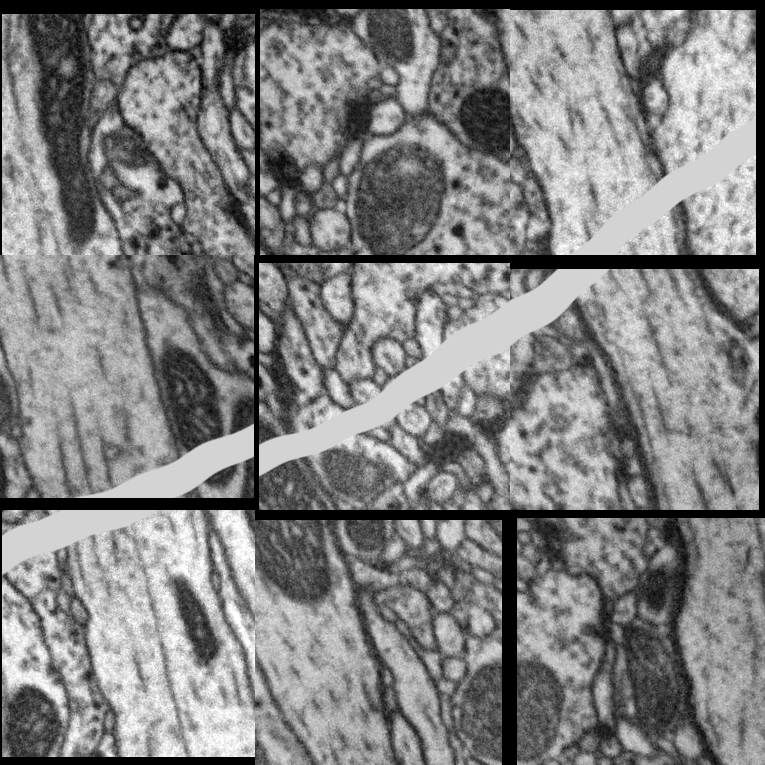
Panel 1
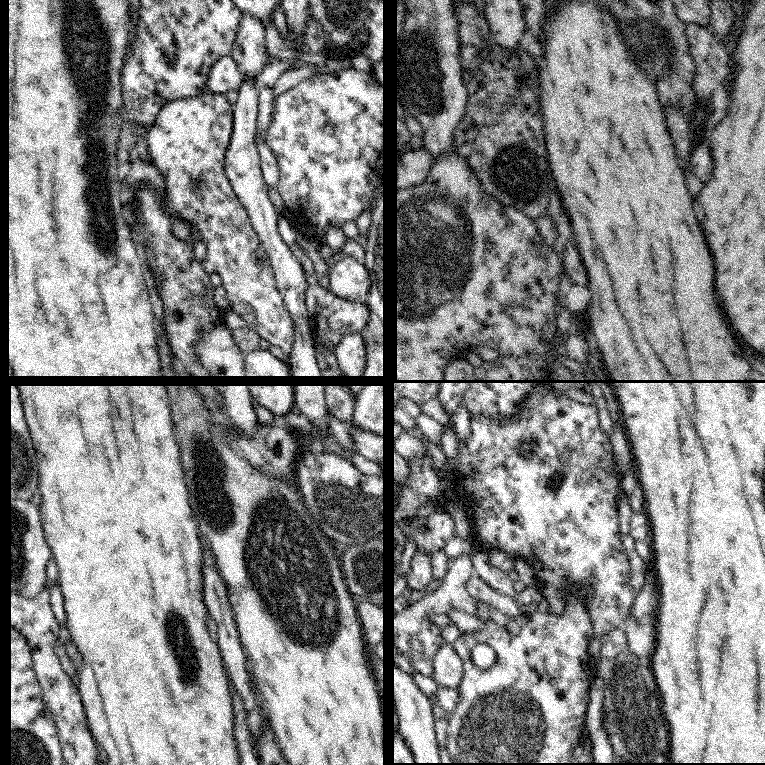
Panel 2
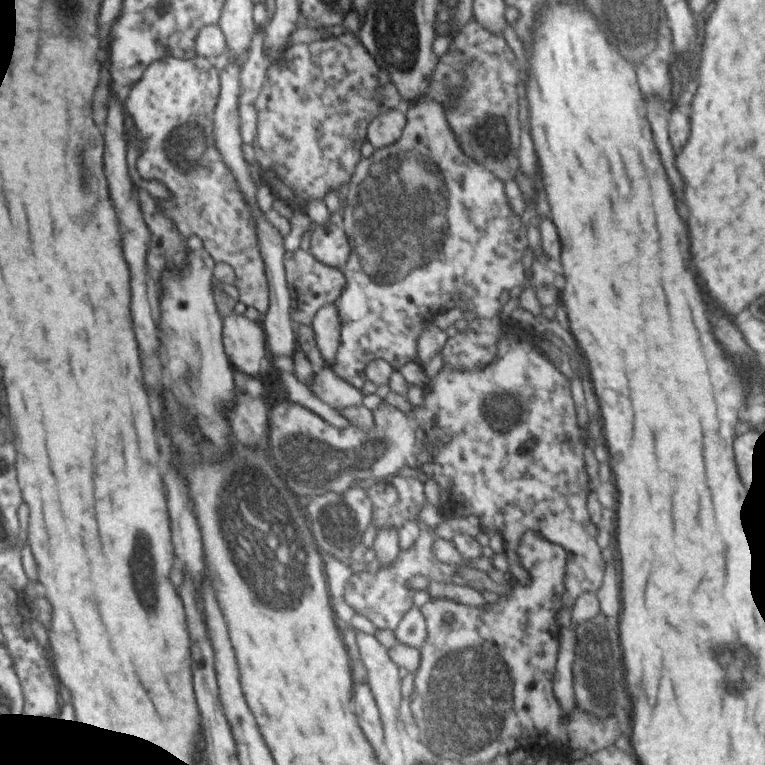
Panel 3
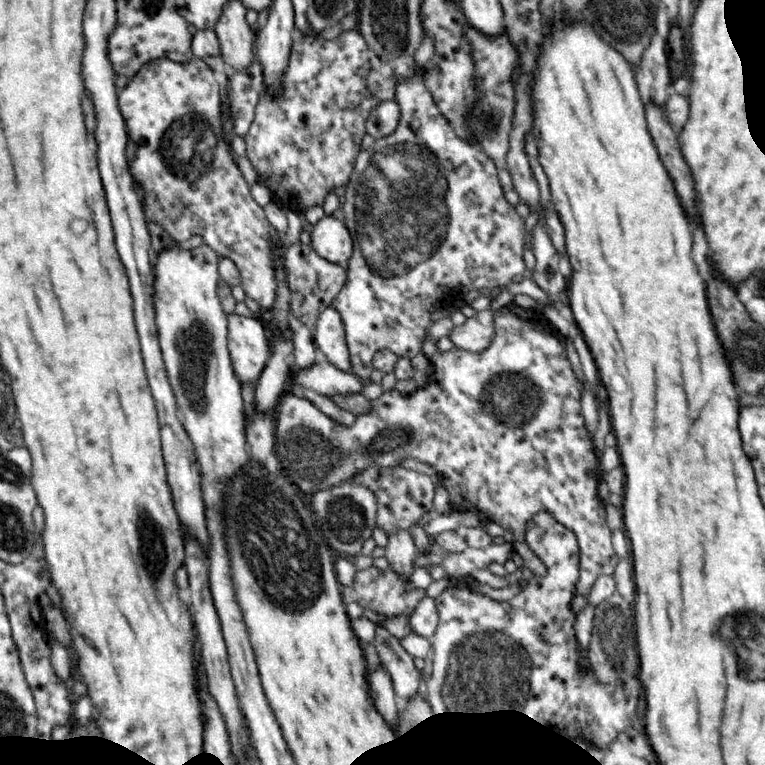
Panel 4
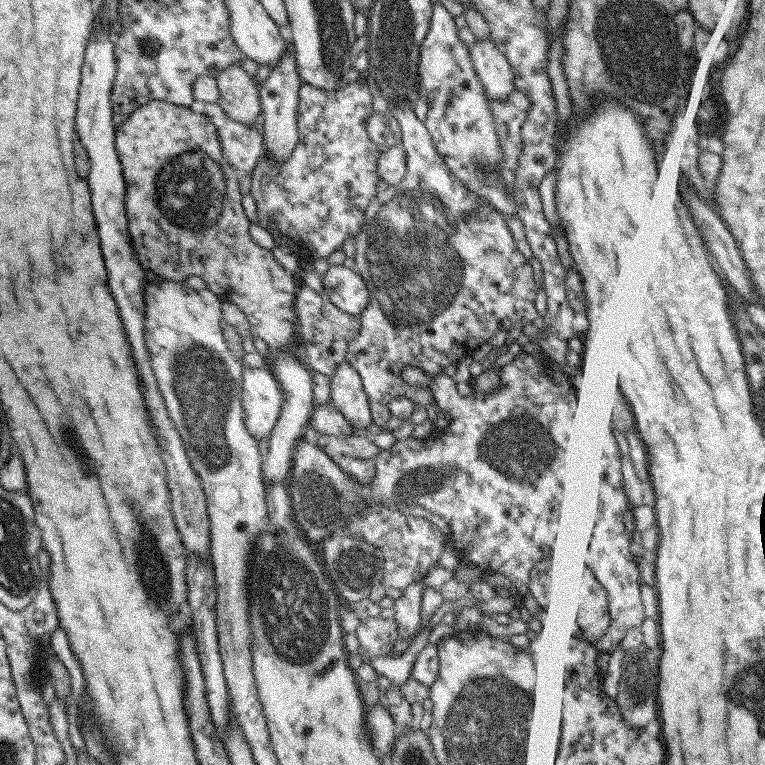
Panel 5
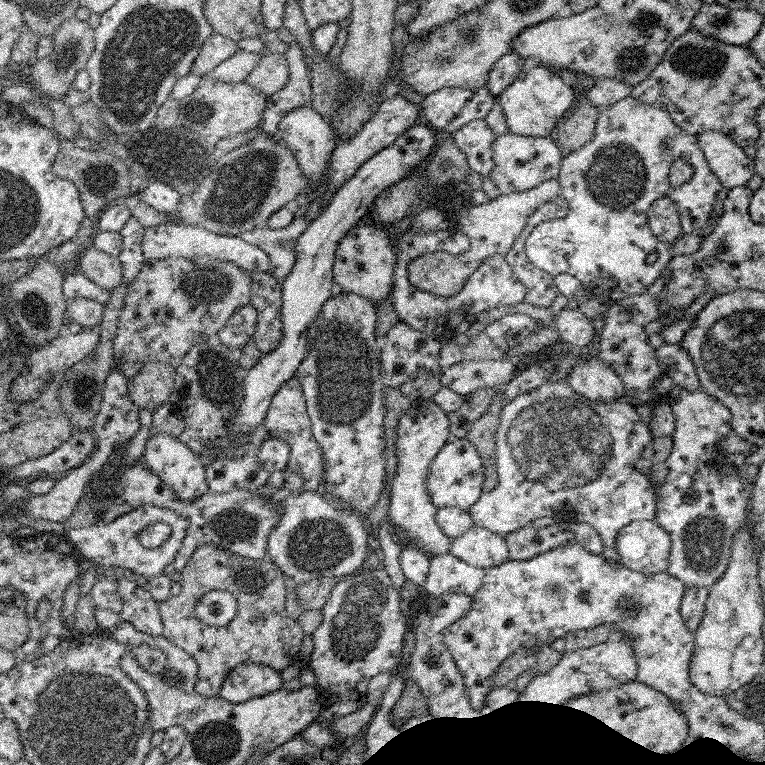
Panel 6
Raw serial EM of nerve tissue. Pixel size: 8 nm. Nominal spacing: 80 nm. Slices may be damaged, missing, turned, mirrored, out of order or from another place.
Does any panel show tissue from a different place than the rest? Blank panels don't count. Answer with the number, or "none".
6

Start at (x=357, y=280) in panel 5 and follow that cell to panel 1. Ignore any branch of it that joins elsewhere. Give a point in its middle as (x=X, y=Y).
(x=330, y=230)

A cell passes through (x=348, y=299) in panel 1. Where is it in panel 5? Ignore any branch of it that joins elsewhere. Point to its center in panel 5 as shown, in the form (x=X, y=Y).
(x=348, y=394)

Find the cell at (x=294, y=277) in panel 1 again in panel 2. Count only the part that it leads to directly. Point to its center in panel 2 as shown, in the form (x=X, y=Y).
(x=339, y=398)

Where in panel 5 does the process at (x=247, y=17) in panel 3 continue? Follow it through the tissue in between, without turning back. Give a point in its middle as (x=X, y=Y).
(x=239, y=96)

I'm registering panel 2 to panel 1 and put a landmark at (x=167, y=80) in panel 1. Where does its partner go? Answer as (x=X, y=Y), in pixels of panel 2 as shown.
(x=194, y=120)

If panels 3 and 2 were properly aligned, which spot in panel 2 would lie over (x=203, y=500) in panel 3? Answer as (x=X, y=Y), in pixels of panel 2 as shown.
(x=237, y=549)

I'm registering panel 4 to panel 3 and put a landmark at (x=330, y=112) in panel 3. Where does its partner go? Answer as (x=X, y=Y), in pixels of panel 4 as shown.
(x=323, y=106)

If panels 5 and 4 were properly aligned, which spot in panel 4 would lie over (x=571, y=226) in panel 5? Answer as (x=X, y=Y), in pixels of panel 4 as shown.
(x=561, y=176)

